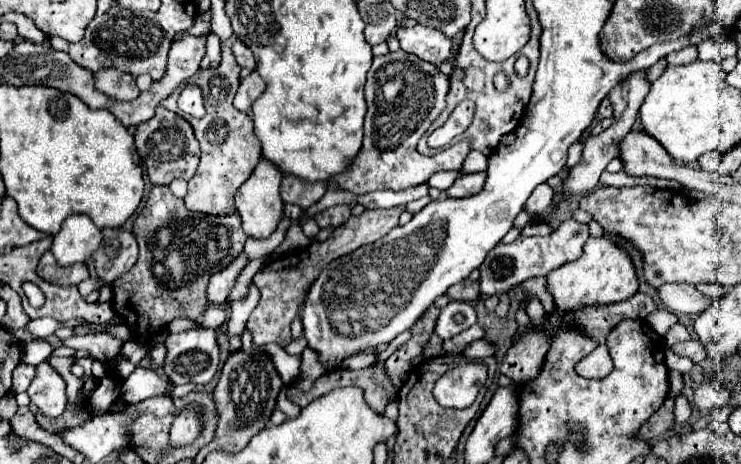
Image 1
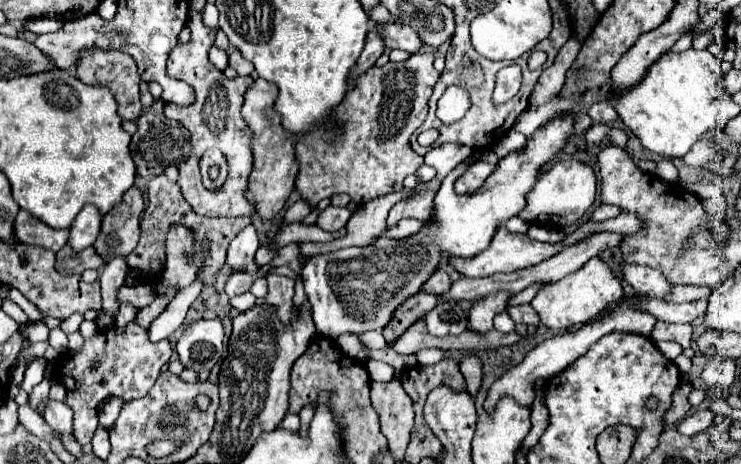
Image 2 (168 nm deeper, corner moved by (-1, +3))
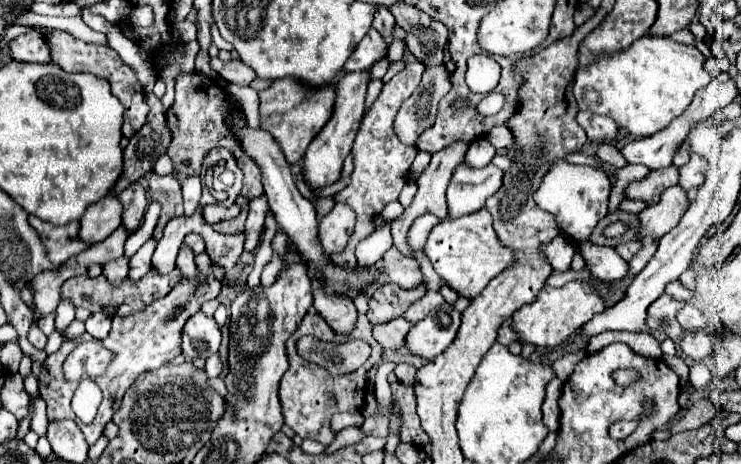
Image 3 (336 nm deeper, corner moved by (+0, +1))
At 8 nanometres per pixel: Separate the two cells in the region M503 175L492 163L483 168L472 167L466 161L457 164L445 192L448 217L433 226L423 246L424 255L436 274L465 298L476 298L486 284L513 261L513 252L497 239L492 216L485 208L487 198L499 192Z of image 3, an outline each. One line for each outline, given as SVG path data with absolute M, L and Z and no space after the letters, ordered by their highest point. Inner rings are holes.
M466 161L457 164L445 192L448 210L447 218L456 219L485 208L487 198L494 195L495 192L499 192L500 186L503 183L503 175L504 172L492 163L483 168L472 167Z
M486 208L456 219L444 219L430 230L423 252L436 274L454 292L474 299L492 278L508 268L513 261L513 252L497 239L493 219Z

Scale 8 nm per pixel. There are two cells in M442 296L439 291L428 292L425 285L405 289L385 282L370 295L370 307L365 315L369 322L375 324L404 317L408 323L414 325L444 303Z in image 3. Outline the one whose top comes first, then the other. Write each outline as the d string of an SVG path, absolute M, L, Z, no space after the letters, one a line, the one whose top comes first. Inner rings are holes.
M385 282L377 287L369 297L369 306L365 313L369 322L384 323L394 318L403 317L405 310L417 299L426 295L425 285L405 289L394 283Z
M426 291L426 295L417 299L414 304L408 307L408 310L405 310L403 313L404 319L413 325L419 320L423 320L424 317L428 316L429 312L432 312L432 310L444 303L445 299L442 296L439 291Z

